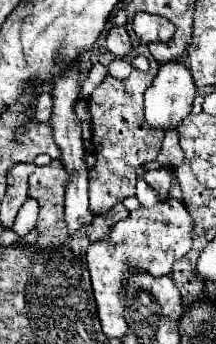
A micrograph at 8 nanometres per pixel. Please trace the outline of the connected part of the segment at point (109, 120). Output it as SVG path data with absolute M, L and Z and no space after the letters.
M139 44L137 49L134 47L130 51L132 57L140 54L150 61L148 71L132 69L130 77L124 81L118 81L108 75L88 97L88 109L92 117L92 143L96 157L96 165L88 173L88 193L90 209L96 215L108 213L112 205L134 195L138 167L148 161L156 161L162 147L164 129L152 129L144 119L144 91L152 85L158 73L158 63L154 61L147 44Z

